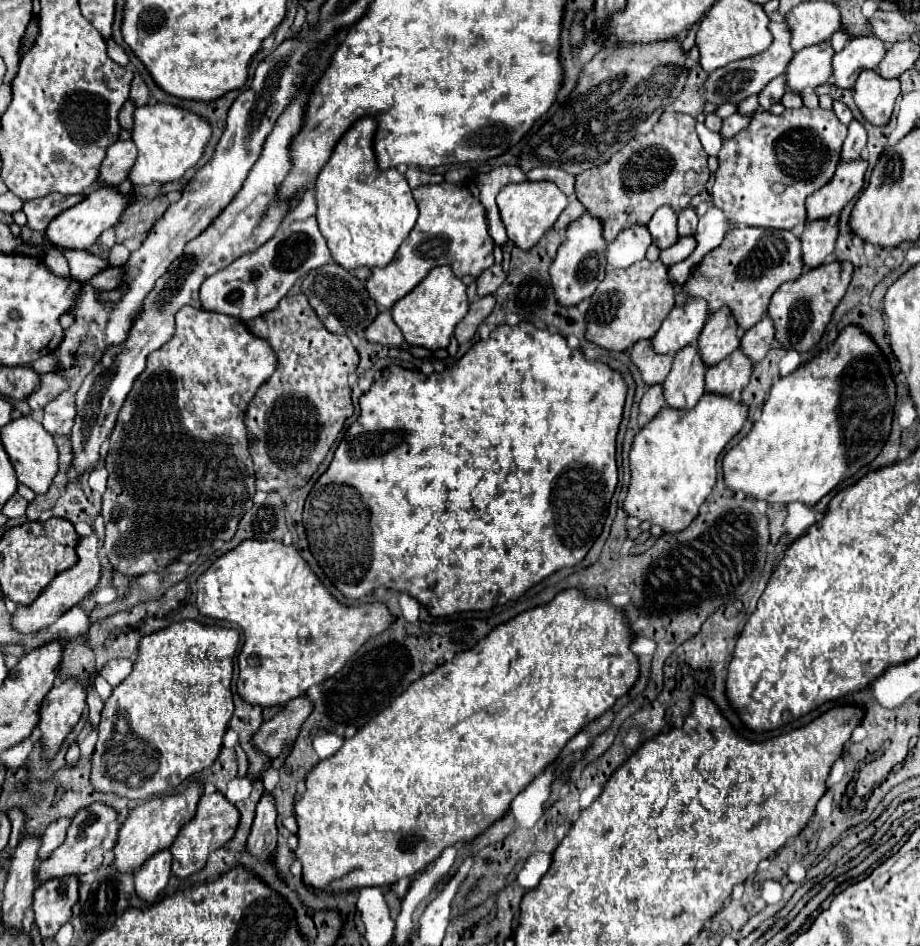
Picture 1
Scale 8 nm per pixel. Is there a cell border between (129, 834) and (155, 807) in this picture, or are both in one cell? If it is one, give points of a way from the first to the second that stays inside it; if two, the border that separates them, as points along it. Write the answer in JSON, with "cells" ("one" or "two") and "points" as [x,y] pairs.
{"cells":"one","points":[[154,827]]}

